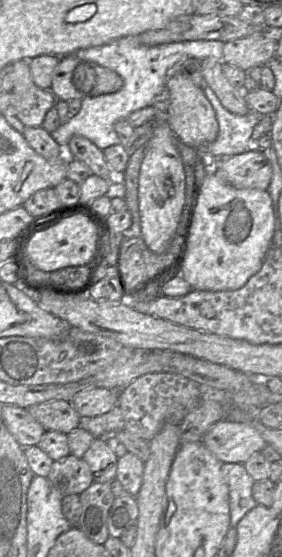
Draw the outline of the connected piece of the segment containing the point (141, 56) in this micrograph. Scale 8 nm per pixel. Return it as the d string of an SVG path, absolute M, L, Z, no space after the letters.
M119 38L101 46L80 49L73 55L84 61L94 62L97 65L117 73L123 80L123 86L115 93L86 98L81 101L79 113L69 122L60 125L50 133L52 138L65 150L70 139L79 135L89 139L100 150L113 145L120 145L114 125L142 108L158 104L165 96L165 84L172 73L179 73L175 66L188 58L203 60L214 58L221 61L224 43L221 41L183 41L167 43L157 46L145 46L137 38Z

